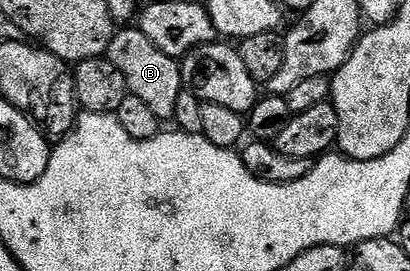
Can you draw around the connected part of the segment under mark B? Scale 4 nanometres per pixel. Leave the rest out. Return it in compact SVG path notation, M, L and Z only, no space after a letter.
M124 27L121 31L113 32L112 42L106 54L106 60L118 67L122 79L126 79L126 87L129 94L154 111L154 115L160 117L161 122L168 123L176 116L178 107L178 95L185 92L184 80L180 74L180 61L175 57L166 55L166 51L158 51L146 35L138 27Z

